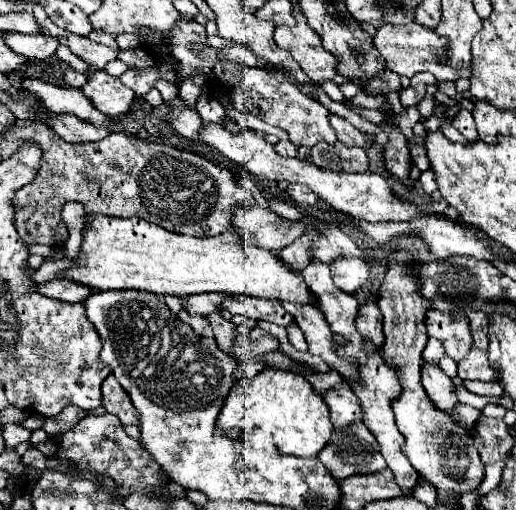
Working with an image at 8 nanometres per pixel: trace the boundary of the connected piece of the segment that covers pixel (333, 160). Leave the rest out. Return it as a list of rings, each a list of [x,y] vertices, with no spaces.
[[[318,142],[312,150],[312,164],[324,170],[346,170],[346,172],[366,172],[368,170],[368,154],[364,148],[346,146],[342,142],[326,144]]]

